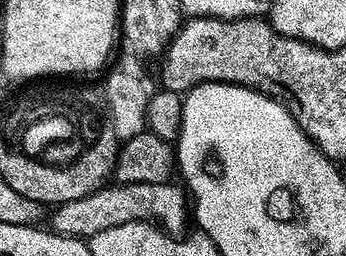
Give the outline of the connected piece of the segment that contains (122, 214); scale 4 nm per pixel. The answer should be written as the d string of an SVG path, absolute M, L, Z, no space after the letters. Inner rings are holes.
M108 183L103 188L93 191L93 195L85 195L85 199L73 199L63 205L54 206L49 213L49 228L52 233L63 237L90 239L101 231L109 231L109 227L121 227L121 223L149 221L161 223L167 231L179 231L189 225L189 197L175 183L129 183L120 185Z

